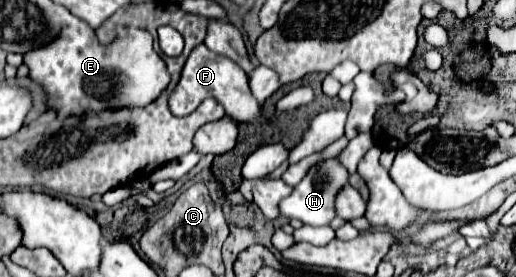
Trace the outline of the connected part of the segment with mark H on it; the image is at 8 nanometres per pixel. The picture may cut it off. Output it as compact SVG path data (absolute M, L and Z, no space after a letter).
M335 155L335 157L323 159L323 161L315 163L307 171L307 175L301 179L301 183L293 187L293 193L285 201L281 201L281 215L289 217L289 219L299 219L305 225L313 225L313 227L329 225L337 215L335 199L345 189L347 183L349 183L349 171L339 161L339 157Z

